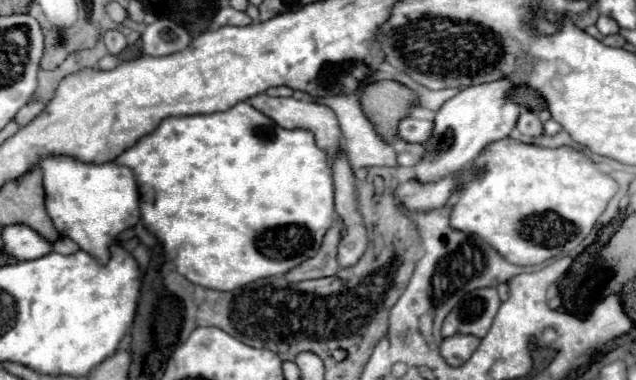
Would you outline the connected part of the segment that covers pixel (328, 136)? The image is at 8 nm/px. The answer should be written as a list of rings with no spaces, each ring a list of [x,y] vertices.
[[[257,94],[255,98],[249,100],[253,108],[265,112],[269,118],[273,118],[279,126],[283,128],[307,128],[315,134],[317,146],[327,152],[331,160],[335,160],[341,152],[341,128],[337,130],[337,118],[335,112],[329,106],[317,104],[317,102],[305,102],[305,100],[295,100],[295,98],[271,98],[267,94]]]

